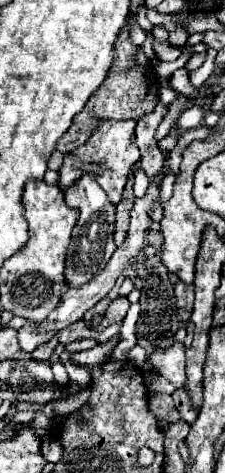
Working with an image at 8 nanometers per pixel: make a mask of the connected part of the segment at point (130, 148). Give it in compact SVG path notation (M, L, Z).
M102 120L98 124L98 130L94 130L94 134L88 138L88 142L84 146L80 146L74 152L66 154L64 164L60 168L58 186L64 190L64 188L72 186L72 182L76 178L80 178L84 172L94 172L98 184L106 190L110 200L114 204L118 204L120 198L122 198L122 190L126 186L126 180L132 172L132 166L140 158L138 146L134 146L134 142L132 142L134 126L136 126L136 120Z

